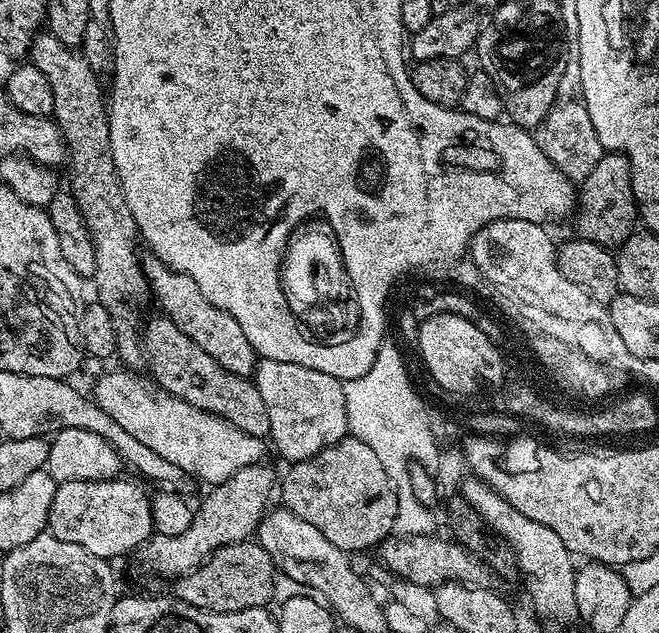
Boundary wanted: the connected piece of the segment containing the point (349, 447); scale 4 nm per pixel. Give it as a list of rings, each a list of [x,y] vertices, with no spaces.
[[[349,434],[310,459],[295,461],[289,468],[292,469],[282,476],[278,488],[278,492],[284,495],[283,507],[298,514],[298,518],[310,522],[310,526],[322,530],[327,541],[334,542],[338,549],[349,554],[364,552],[367,548],[375,549],[393,535],[398,514],[396,485],[386,474],[386,466],[382,466],[378,454],[374,454],[374,450],[370,450],[370,446],[366,446],[366,442],[362,442],[357,436]]]

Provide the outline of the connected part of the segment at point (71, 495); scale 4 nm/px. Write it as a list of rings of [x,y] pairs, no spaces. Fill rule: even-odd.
[[[73,478],[70,482],[57,484],[54,502],[50,502],[50,518],[47,531],[54,538],[62,538],[62,542],[74,542],[74,546],[82,546],[82,550],[90,550],[98,558],[111,561],[112,556],[124,556],[127,552],[135,553],[153,535],[152,501],[150,492],[143,488],[139,479],[124,480],[90,480]]]

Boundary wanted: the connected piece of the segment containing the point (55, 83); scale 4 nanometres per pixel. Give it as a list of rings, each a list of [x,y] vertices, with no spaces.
[[[47,30],[34,38],[30,62],[42,70],[42,74],[46,74],[46,82],[50,82],[50,90],[54,90],[51,119],[60,127],[64,144],[68,147],[66,164],[72,167],[70,191],[78,202],[78,210],[82,210],[94,242],[94,252],[98,254],[94,283],[100,295],[97,296],[99,304],[106,306],[106,310],[110,310],[110,318],[114,318],[116,356],[124,363],[121,365],[132,370],[139,369],[145,355],[142,319],[135,304],[139,300],[148,300],[150,289],[144,276],[141,253],[136,253],[138,233],[134,214],[130,214],[130,206],[114,166],[114,154],[110,150],[110,122],[106,92],[100,89],[101,77],[90,70],[90,66],[86,66],[86,58],[77,49],[67,48]]]

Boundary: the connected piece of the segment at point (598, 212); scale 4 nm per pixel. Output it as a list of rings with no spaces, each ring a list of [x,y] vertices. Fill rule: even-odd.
[[[605,151],[598,166],[594,166],[594,170],[590,170],[590,174],[579,185],[578,207],[574,212],[575,220],[575,235],[579,239],[600,244],[609,250],[626,242],[628,235],[637,227],[638,213],[630,162],[620,152]]]

